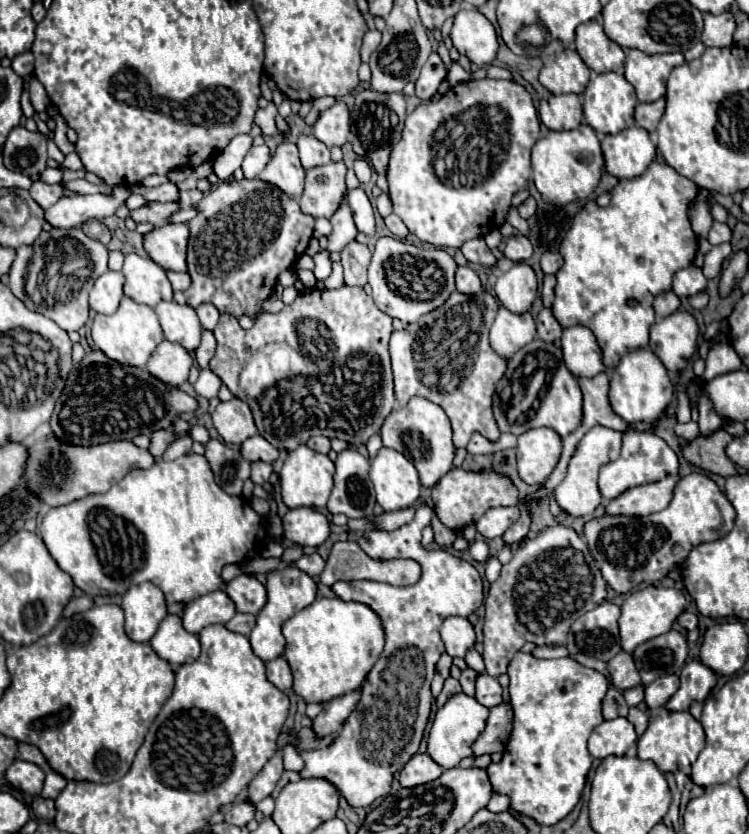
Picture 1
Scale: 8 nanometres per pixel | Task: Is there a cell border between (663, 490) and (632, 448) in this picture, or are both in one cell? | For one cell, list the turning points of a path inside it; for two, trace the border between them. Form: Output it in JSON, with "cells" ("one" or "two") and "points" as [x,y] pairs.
{"cells":"two","points":[[604,502],[617,498],[617,496],[620,496],[625,490],[629,490],[629,488],[658,482],[659,480],[664,480],[667,476],[678,476]]}

